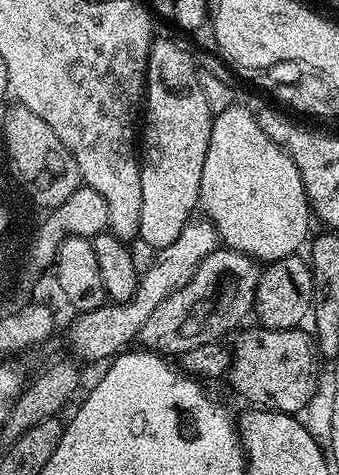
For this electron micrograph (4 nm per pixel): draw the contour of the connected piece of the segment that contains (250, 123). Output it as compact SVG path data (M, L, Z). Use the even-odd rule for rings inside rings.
M242 102L232 104L212 119L205 170L201 170L199 208L202 215L215 225L219 239L226 247L252 256L256 262L270 262L296 255L300 251L299 247L308 243L307 231L313 221L311 204L297 170L297 162L293 162L287 151L273 142L269 134L265 134L259 125L258 115L254 111L250 112Z

